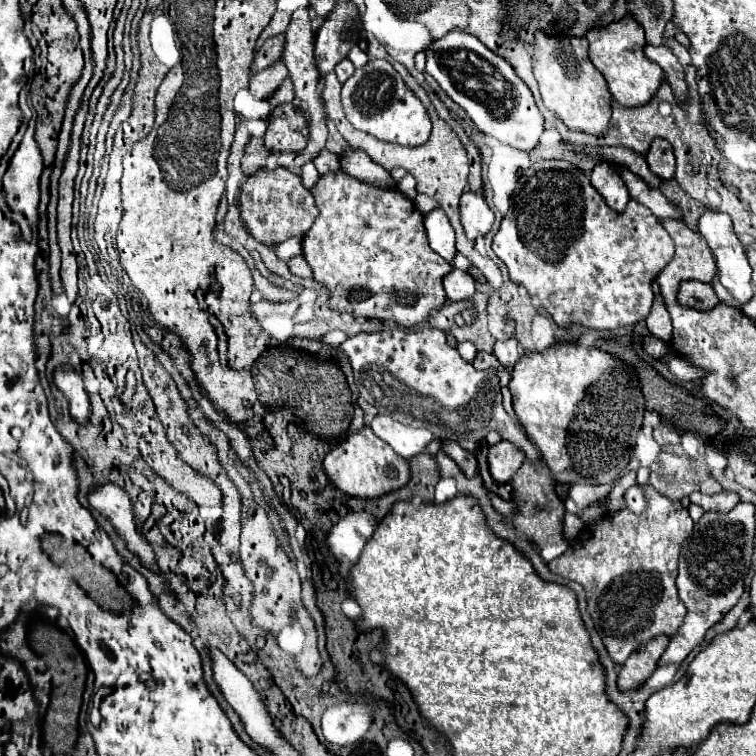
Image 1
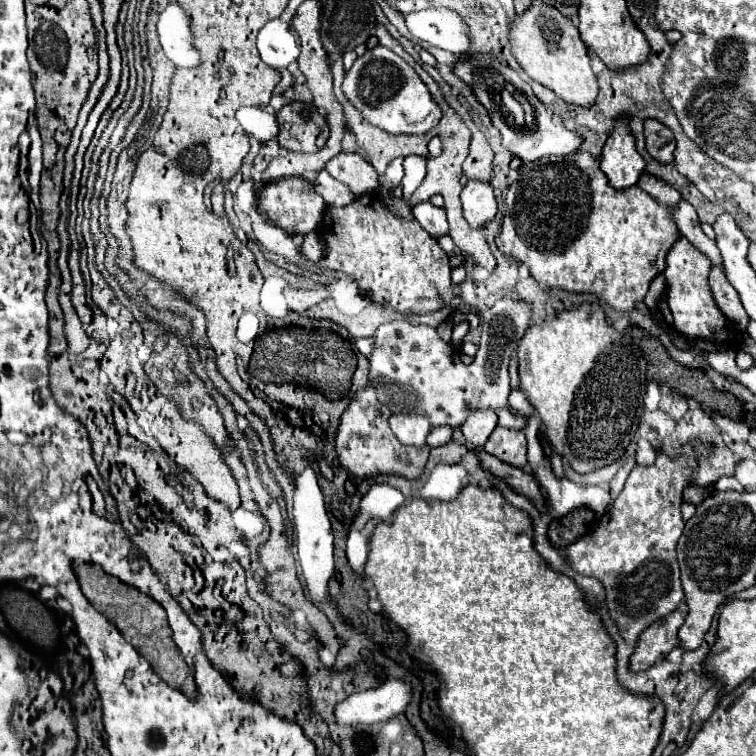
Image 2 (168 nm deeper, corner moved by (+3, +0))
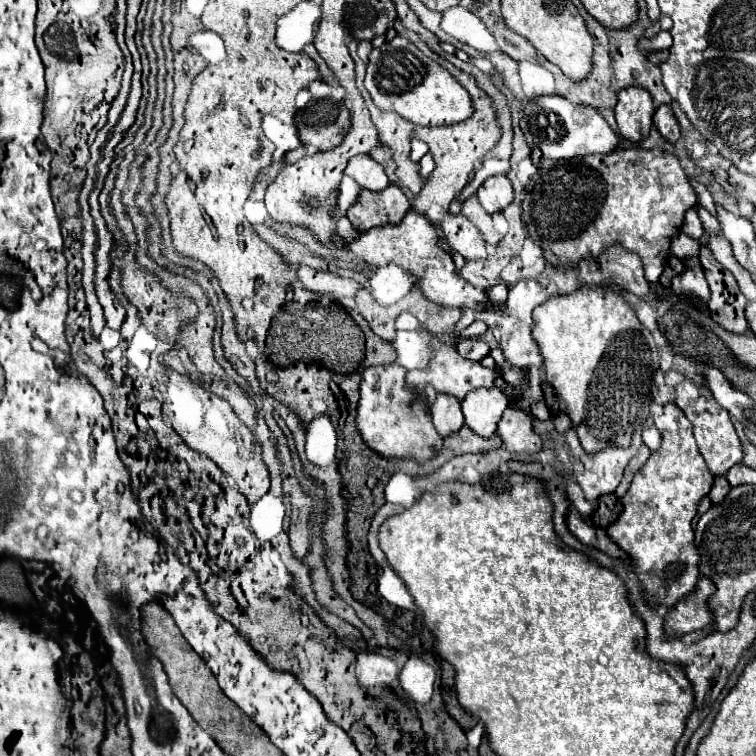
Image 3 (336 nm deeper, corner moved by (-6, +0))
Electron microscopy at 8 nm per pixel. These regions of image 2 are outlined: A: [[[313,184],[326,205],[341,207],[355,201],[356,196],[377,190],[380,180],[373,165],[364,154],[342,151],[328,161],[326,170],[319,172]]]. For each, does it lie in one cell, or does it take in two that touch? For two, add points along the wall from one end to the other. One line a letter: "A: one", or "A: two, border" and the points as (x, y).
A: two, border (325, 170), (345, 184), (356, 195)

